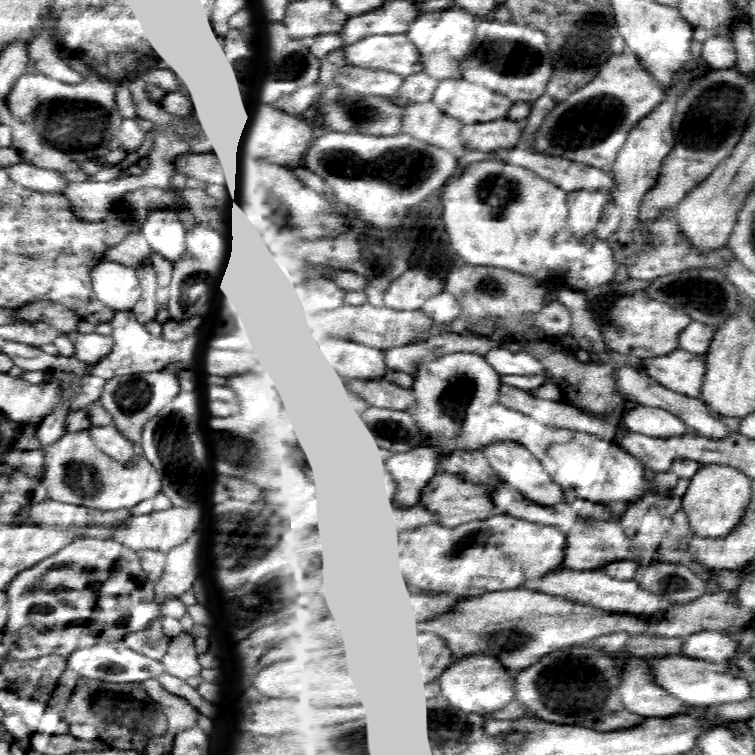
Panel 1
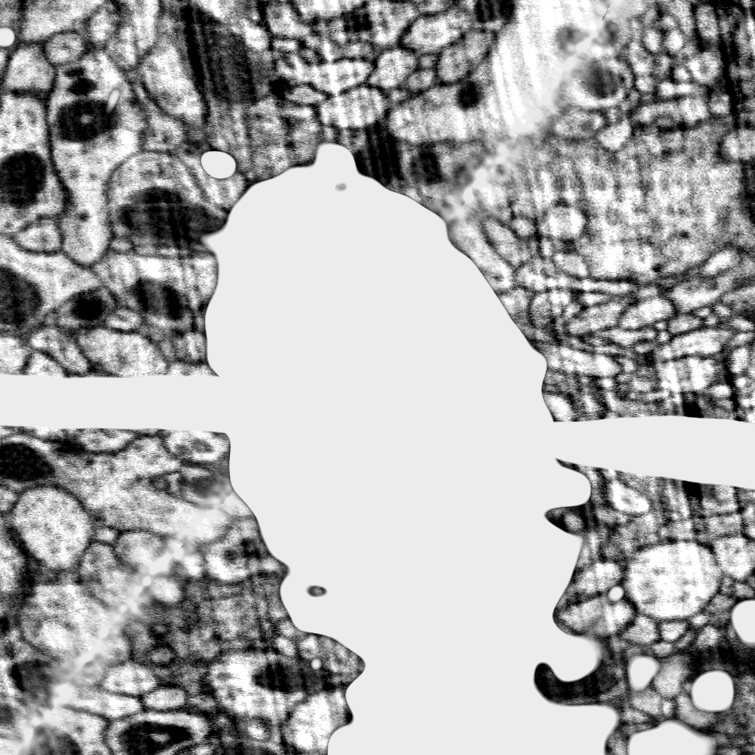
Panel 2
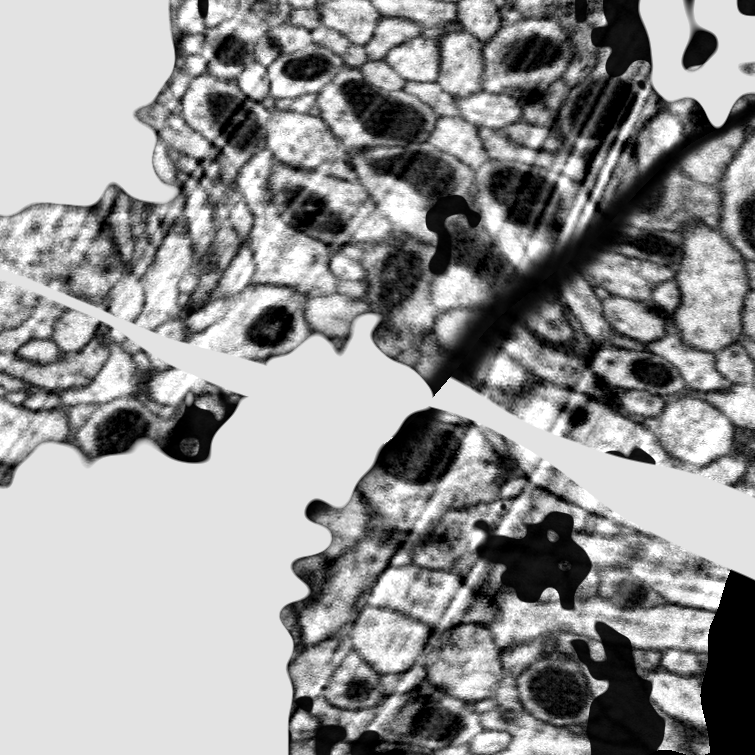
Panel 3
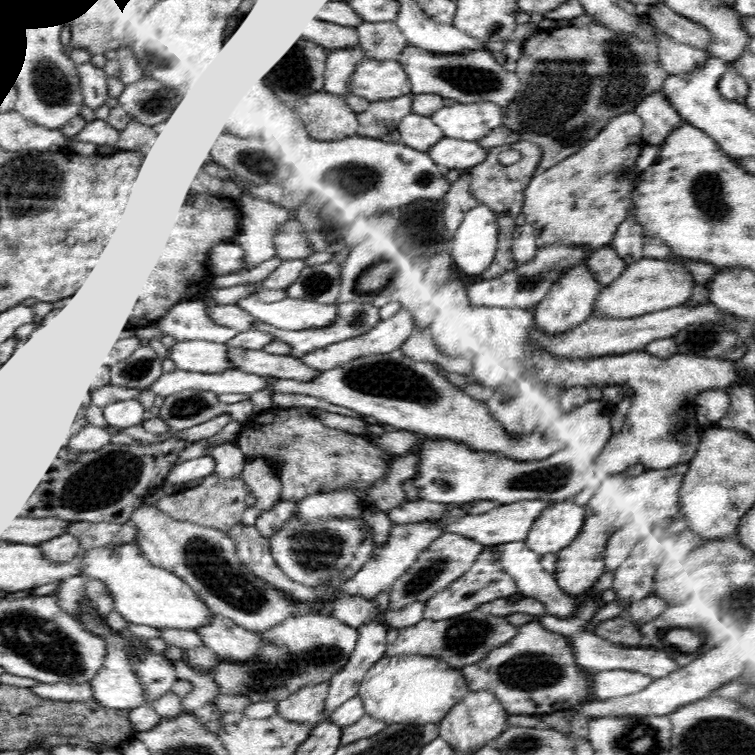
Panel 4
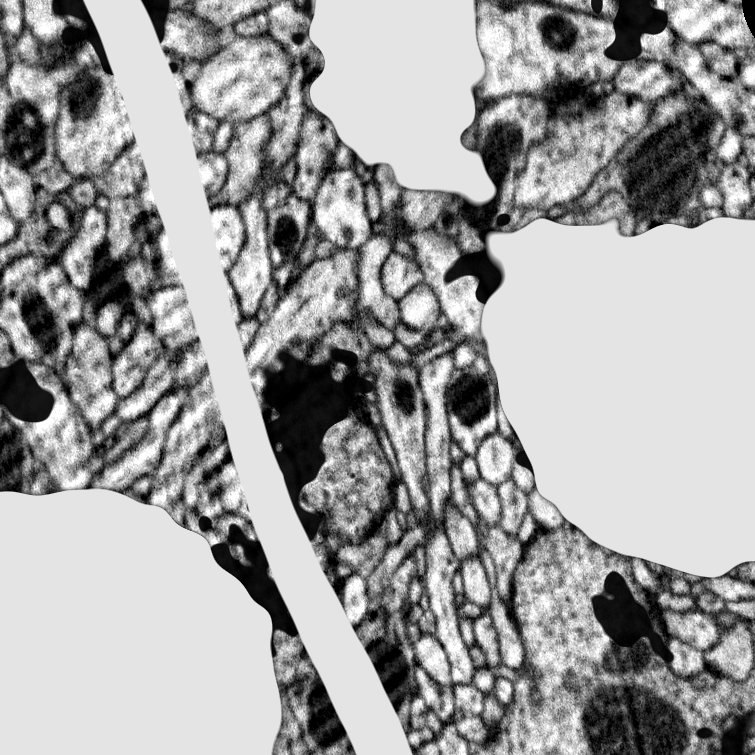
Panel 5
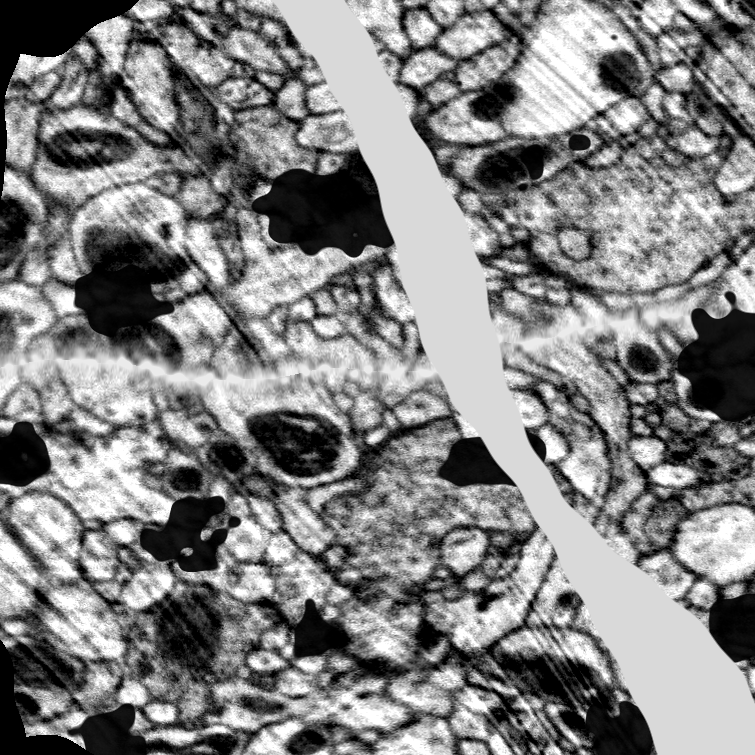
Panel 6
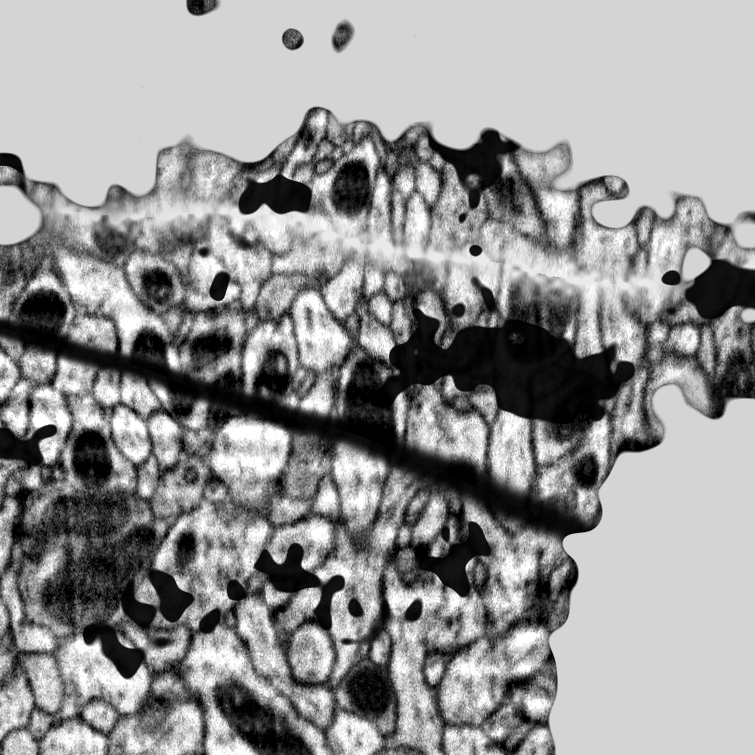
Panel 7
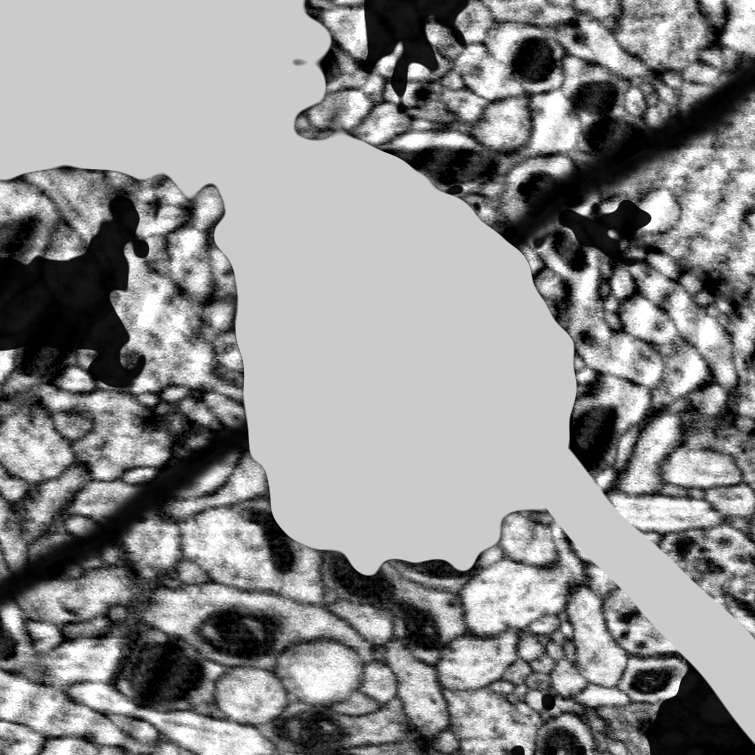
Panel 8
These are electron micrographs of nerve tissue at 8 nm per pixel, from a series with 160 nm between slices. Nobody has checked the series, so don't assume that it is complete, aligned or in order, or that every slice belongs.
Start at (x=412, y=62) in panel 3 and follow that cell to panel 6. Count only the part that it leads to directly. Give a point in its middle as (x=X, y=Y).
(x=474, y=33)

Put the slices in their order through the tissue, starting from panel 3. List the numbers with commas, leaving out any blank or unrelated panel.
3, 1, 8, 7, 4, 5, 2, 6

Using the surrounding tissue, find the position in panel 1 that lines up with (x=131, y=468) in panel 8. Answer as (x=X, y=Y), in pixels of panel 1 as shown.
(x=644, y=419)

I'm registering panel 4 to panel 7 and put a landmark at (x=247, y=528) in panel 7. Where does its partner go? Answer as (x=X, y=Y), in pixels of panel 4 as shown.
(x=550, y=224)

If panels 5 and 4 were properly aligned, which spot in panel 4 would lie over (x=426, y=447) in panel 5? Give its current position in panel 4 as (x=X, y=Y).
(x=313, y=371)

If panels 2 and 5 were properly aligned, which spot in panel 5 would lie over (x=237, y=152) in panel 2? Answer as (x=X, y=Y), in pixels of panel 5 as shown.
(x=572, y=198)

